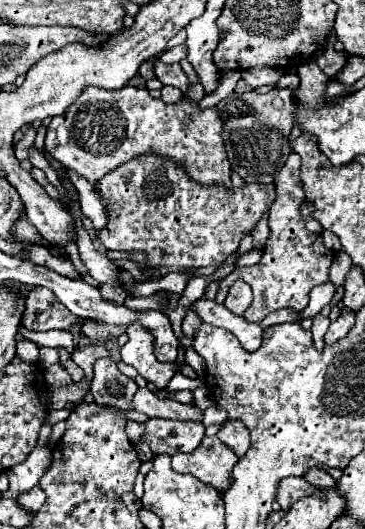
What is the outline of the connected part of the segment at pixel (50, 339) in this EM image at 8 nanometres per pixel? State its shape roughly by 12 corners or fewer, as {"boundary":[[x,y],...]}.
{"boundary":[[19,327],[19,333],[37,345],[65,347],[73,353],[73,335],[63,329],[47,333]]}

